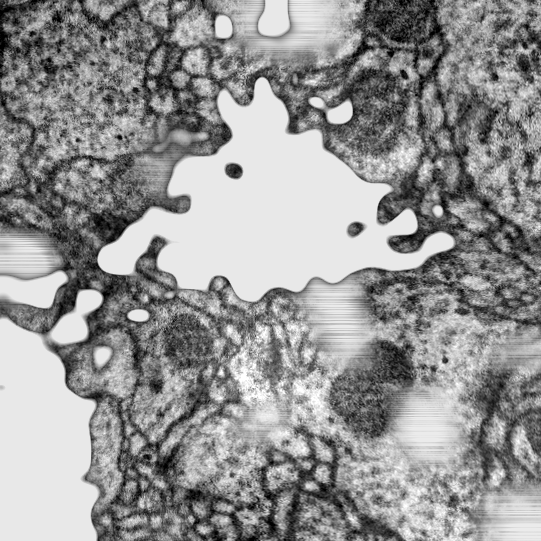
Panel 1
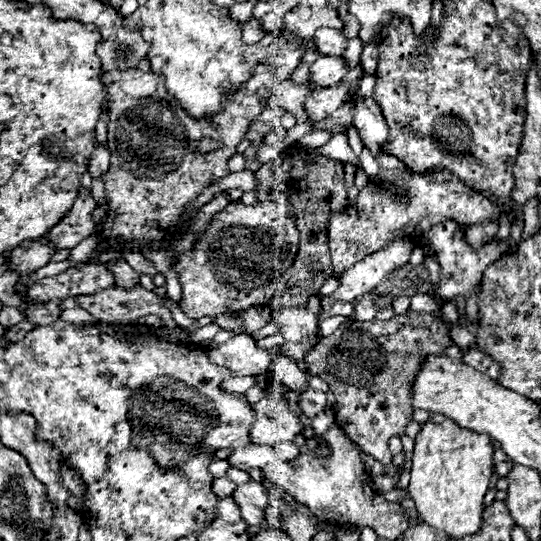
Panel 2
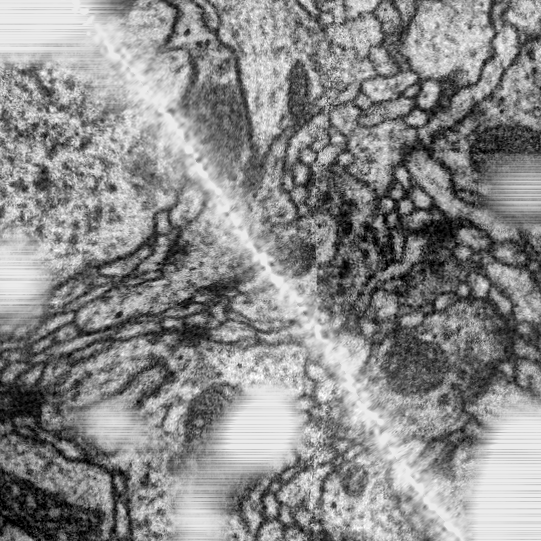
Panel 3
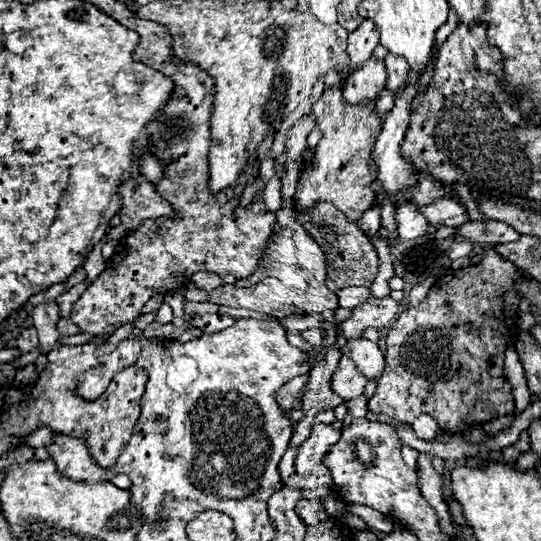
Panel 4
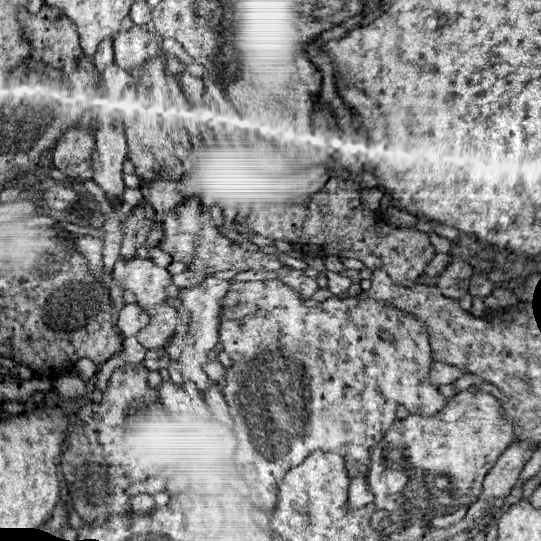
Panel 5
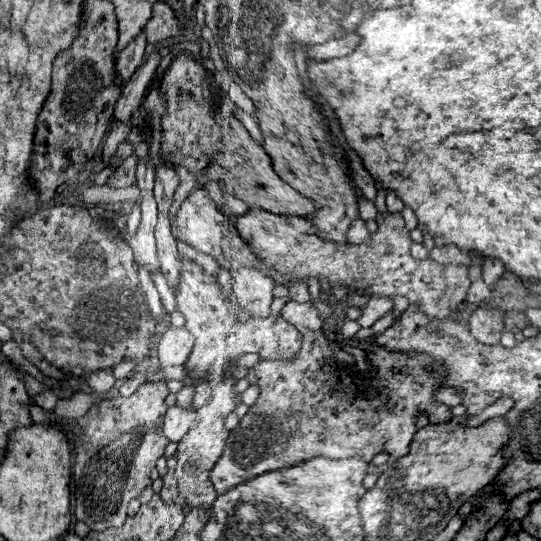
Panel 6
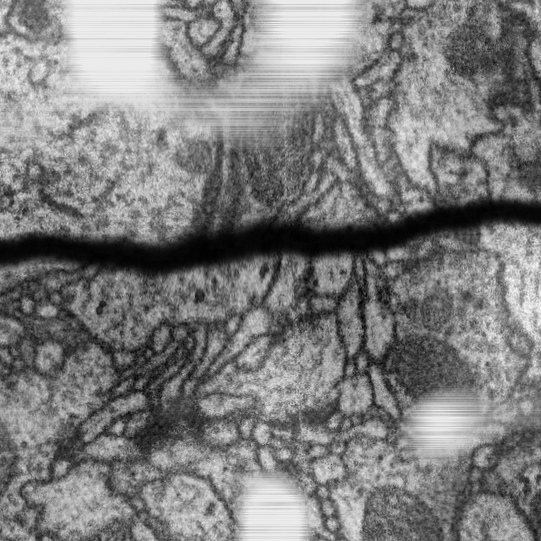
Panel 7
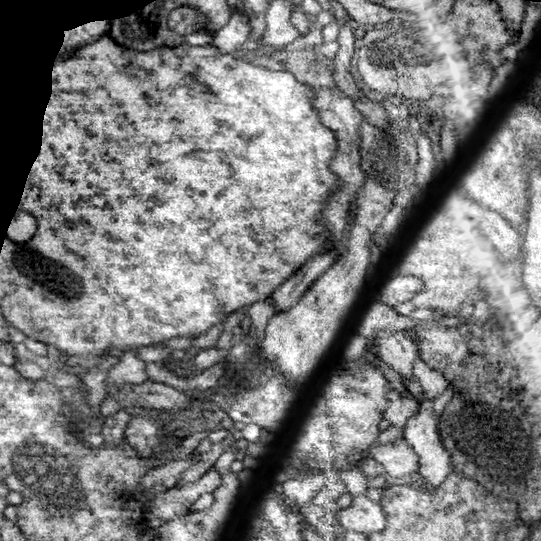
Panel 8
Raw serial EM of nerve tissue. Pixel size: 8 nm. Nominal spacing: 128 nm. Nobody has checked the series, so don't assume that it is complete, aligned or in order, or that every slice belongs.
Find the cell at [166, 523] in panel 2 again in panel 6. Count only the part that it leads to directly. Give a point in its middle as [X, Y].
[304, 411]

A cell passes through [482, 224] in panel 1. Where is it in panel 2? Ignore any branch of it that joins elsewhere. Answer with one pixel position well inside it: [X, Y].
[33, 255]

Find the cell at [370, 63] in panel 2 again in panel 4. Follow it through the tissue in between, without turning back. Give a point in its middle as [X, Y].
[397, 71]

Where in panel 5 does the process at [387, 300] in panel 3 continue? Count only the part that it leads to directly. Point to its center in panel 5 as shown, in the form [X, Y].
[151, 285]

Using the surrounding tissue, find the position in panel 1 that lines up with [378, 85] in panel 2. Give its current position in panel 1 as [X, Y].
[147, 95]

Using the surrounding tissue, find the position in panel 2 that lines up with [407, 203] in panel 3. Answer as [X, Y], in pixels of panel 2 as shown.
[370, 196]

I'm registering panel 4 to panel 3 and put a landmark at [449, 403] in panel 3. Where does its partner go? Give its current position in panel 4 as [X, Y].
[456, 387]

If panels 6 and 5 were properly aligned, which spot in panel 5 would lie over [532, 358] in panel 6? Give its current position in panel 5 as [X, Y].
[488, 333]

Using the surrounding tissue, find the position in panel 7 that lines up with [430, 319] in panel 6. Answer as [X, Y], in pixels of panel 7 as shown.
[93, 335]

